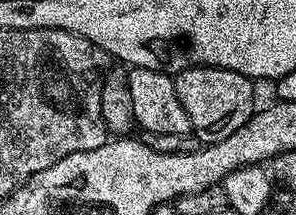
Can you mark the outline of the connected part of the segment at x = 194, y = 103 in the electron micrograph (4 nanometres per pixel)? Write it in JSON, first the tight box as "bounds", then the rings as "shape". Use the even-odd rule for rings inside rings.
{"bounds":[175,65,257,145],"shape":[[[191,65],[189,69],[182,69],[175,74],[178,103],[182,103],[186,115],[190,115],[192,133],[203,144],[213,145],[226,135],[234,135],[242,123],[252,118],[257,108],[256,93],[252,90],[253,78],[238,75],[233,69],[219,69],[209,65]]]}

